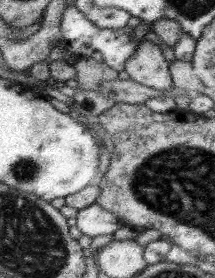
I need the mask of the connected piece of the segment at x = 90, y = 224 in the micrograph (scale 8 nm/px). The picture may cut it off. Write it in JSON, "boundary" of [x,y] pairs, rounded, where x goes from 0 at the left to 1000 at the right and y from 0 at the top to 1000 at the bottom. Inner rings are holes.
{"boundary":[[[451,730],[367,752],[353,784],[358,820],[423,856],[479,849],[479,842],[526,845],[540,827],[577,809],[549,781]]]}

